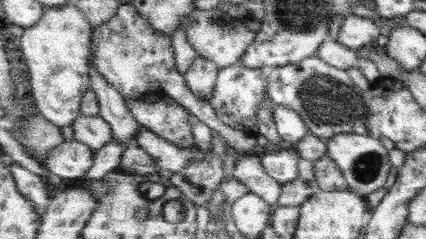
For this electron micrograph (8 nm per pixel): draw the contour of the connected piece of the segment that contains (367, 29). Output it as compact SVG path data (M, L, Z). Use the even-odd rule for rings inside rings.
M362 16L346 17L338 32L337 41L348 48L374 46L380 36L380 25Z

